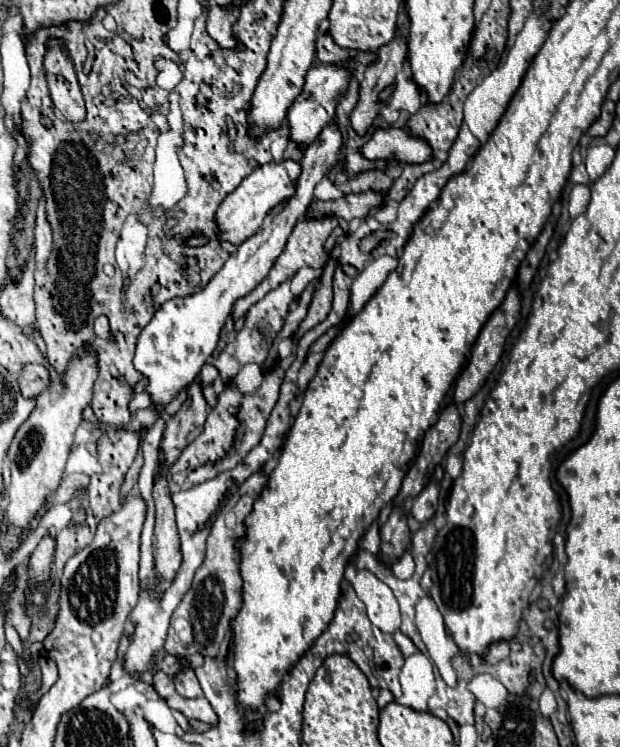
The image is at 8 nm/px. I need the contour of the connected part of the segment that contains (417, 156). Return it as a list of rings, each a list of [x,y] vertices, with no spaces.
[[[377,128],[375,132],[373,132],[373,136],[371,136],[371,140],[367,142],[367,144],[363,144],[361,146],[361,150],[359,150],[367,160],[395,160],[395,162],[405,162],[405,164],[423,164],[423,162],[427,162],[427,160],[431,160],[433,158],[433,152],[431,152],[431,146],[423,140],[423,138],[419,138],[419,136],[415,136],[415,134],[411,134],[409,130],[405,130],[405,128]]]

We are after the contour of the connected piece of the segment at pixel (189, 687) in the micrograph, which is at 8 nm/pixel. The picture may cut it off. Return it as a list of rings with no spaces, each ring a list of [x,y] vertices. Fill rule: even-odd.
[[[181,668],[179,674],[173,676],[173,682],[175,682],[177,692],[185,698],[201,698],[203,696],[203,690],[197,682],[197,676],[195,676],[193,668]]]

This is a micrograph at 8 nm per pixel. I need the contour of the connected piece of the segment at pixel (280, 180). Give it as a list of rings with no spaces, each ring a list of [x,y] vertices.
[[[297,160],[269,162],[269,164],[255,168],[255,172],[251,176],[247,176],[241,182],[241,186],[235,192],[231,192],[223,200],[223,204],[219,206],[219,210],[217,210],[217,226],[219,226],[217,234],[219,234],[219,238],[229,240],[233,244],[241,244],[245,238],[255,234],[261,228],[267,212],[273,206],[277,206],[279,202],[283,202],[295,194],[299,174],[301,174],[301,162],[297,162]]]

